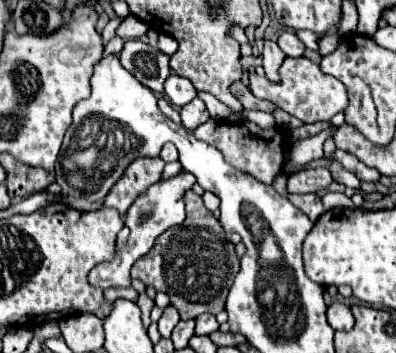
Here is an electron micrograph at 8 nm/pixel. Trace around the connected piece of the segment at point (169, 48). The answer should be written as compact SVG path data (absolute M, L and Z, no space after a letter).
M160 34L160 36L158 36L158 48L160 48L164 54L172 56L172 54L176 52L176 48L178 48L178 42L176 42L172 36Z

